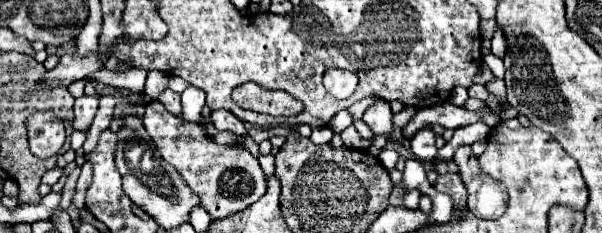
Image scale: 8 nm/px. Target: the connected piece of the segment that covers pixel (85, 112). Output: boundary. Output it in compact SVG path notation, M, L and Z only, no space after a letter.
M83 95L75 101L75 121L73 121L73 127L77 131L85 131L89 129L95 113L97 113L97 107L99 107L99 95Z

